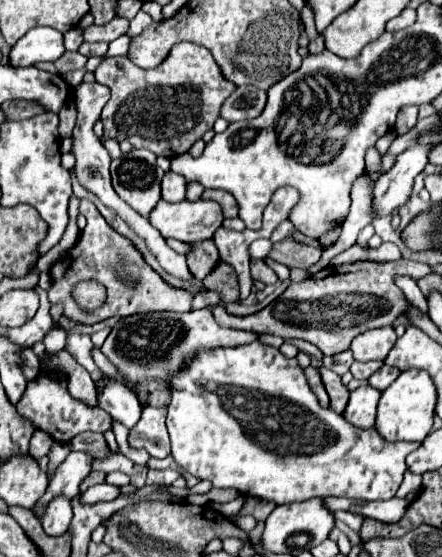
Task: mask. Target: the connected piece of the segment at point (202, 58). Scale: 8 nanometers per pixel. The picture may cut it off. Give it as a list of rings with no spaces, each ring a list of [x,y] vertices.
[[[194,42],[176,44],[172,52],[166,56],[166,60],[154,70],[138,68],[128,56],[116,56],[116,58],[104,58],[94,74],[96,82],[106,84],[112,92],[112,98],[104,106],[100,118],[104,124],[104,140],[106,138],[114,138],[118,142],[130,140],[134,148],[146,148],[166,158],[174,158],[178,154],[188,152],[190,146],[202,138],[204,132],[212,130],[216,118],[220,116],[222,104],[234,92],[234,84],[230,84],[230,80],[222,76],[222,70],[212,58],[212,52]]]

